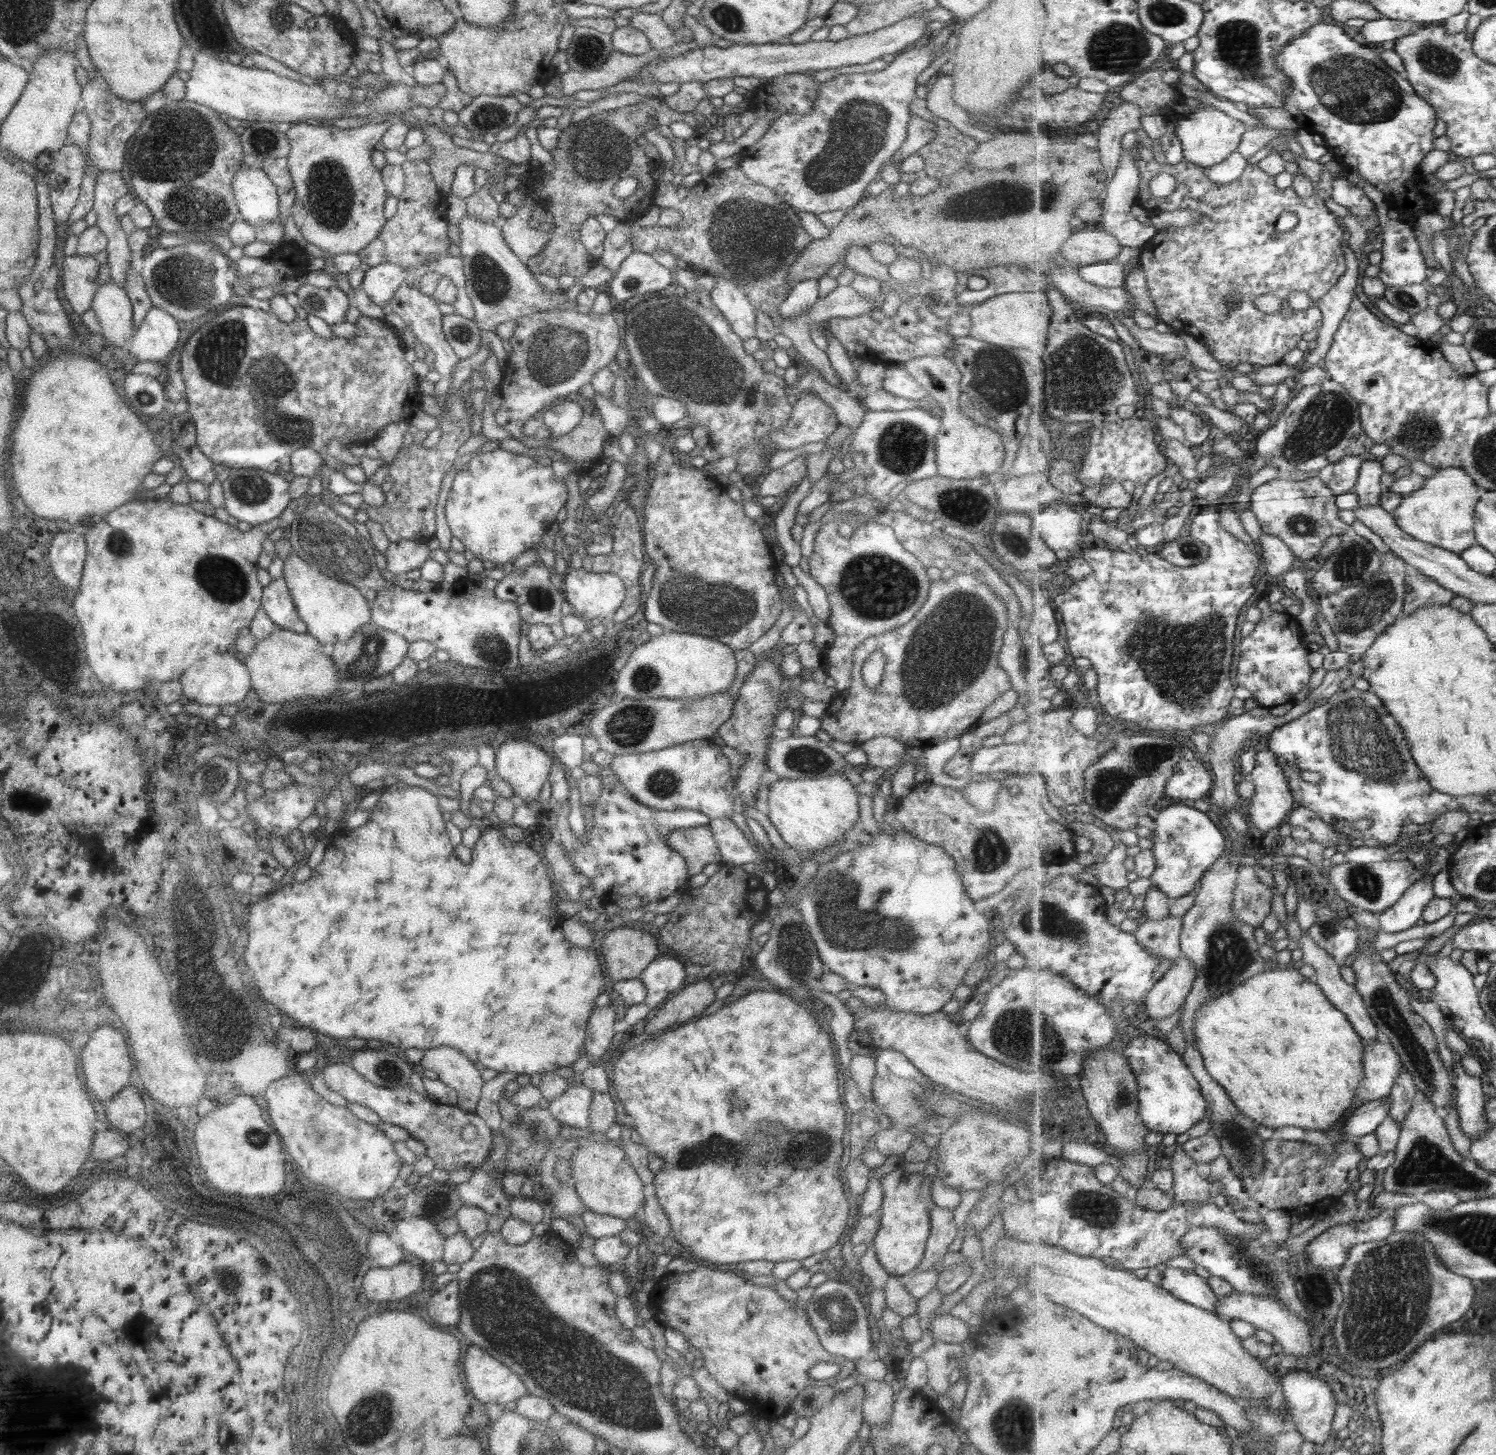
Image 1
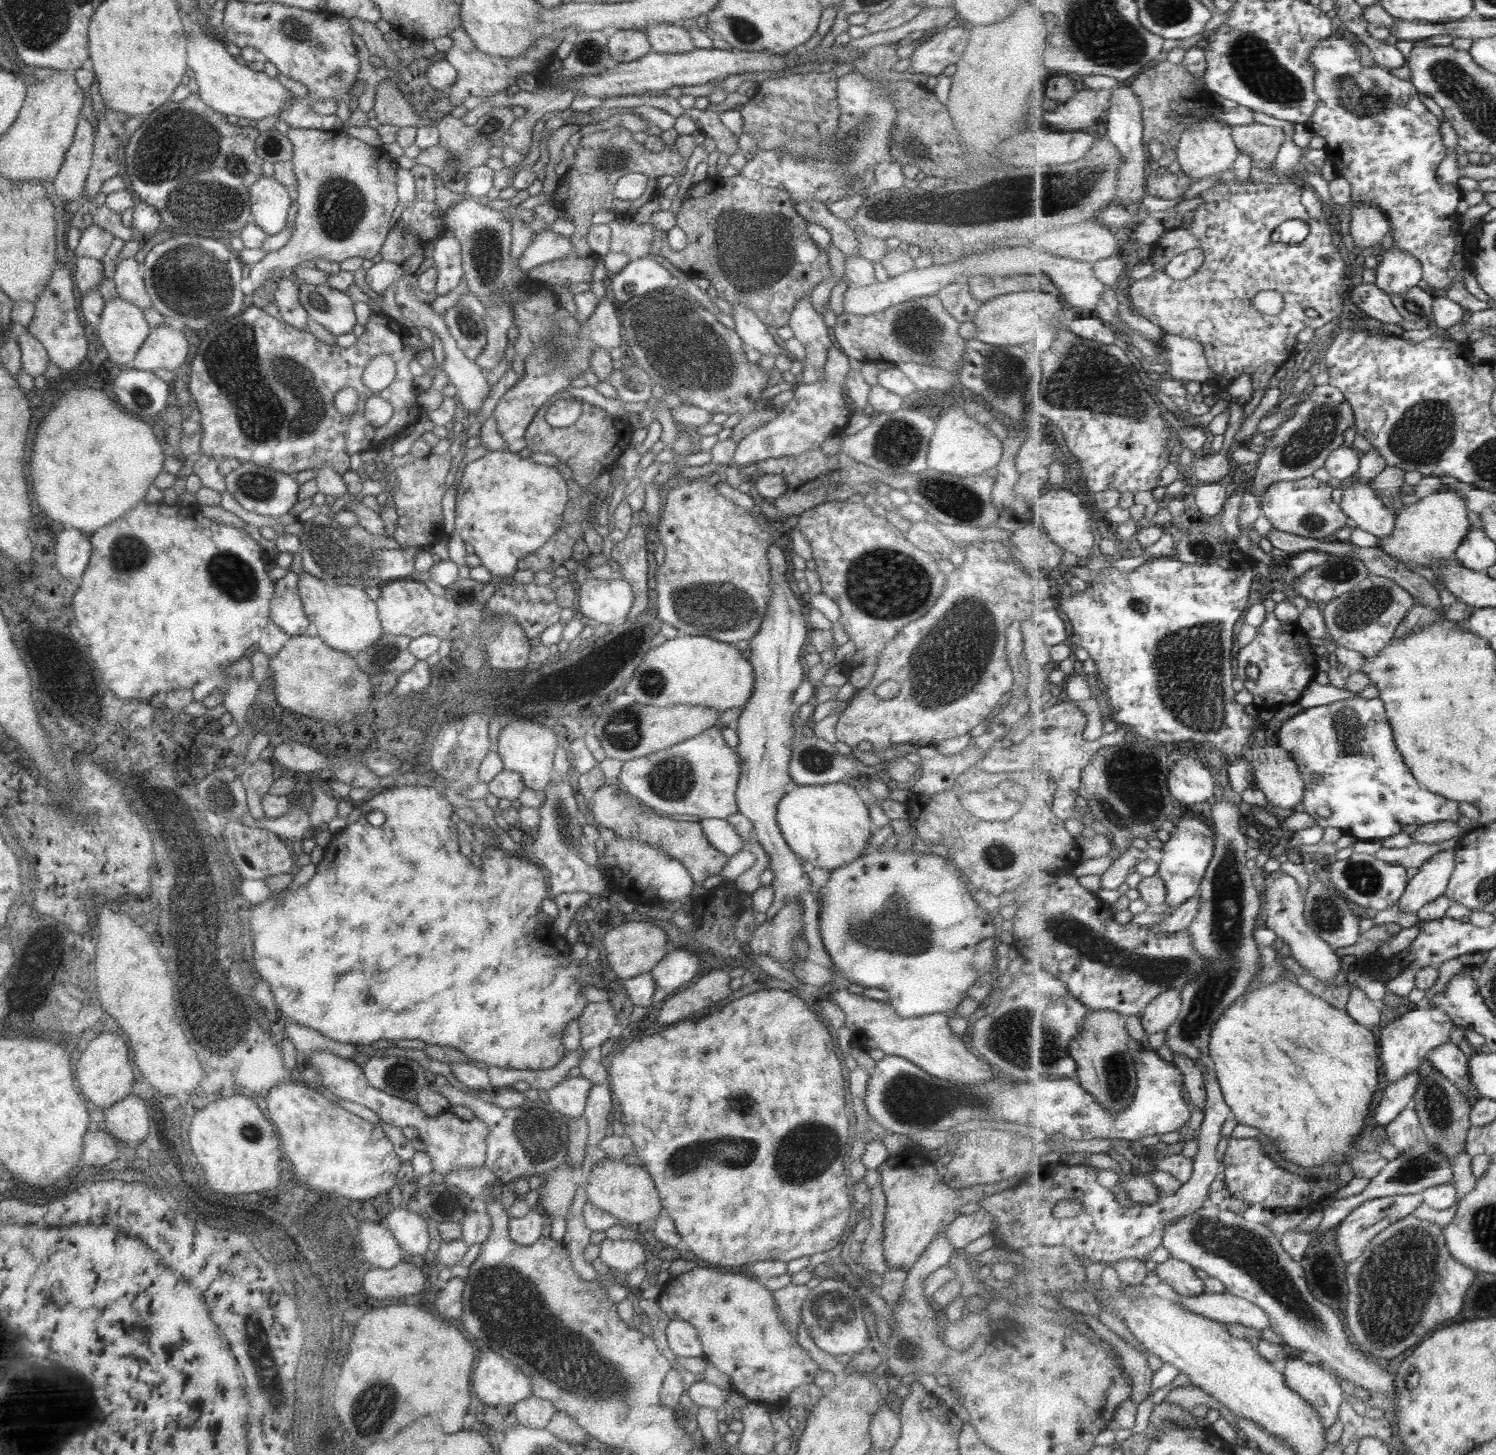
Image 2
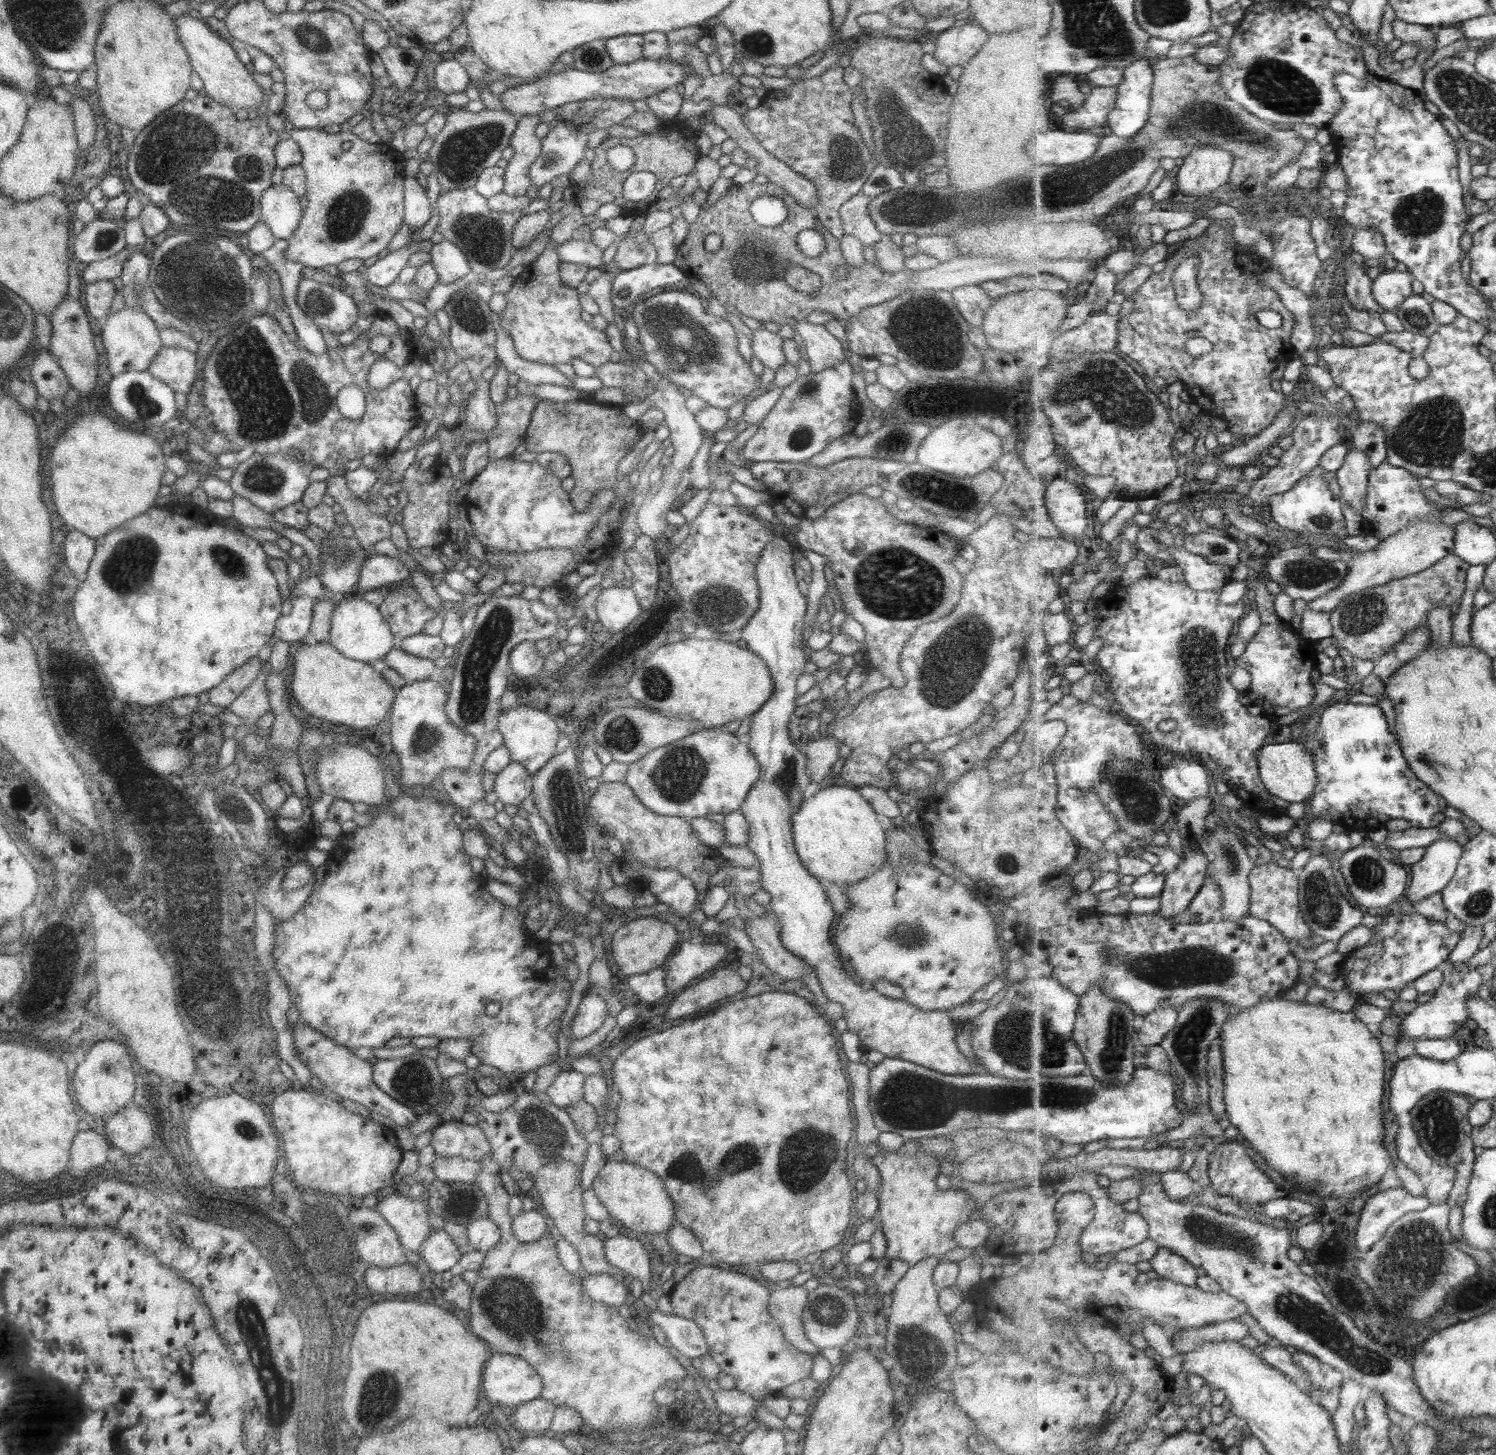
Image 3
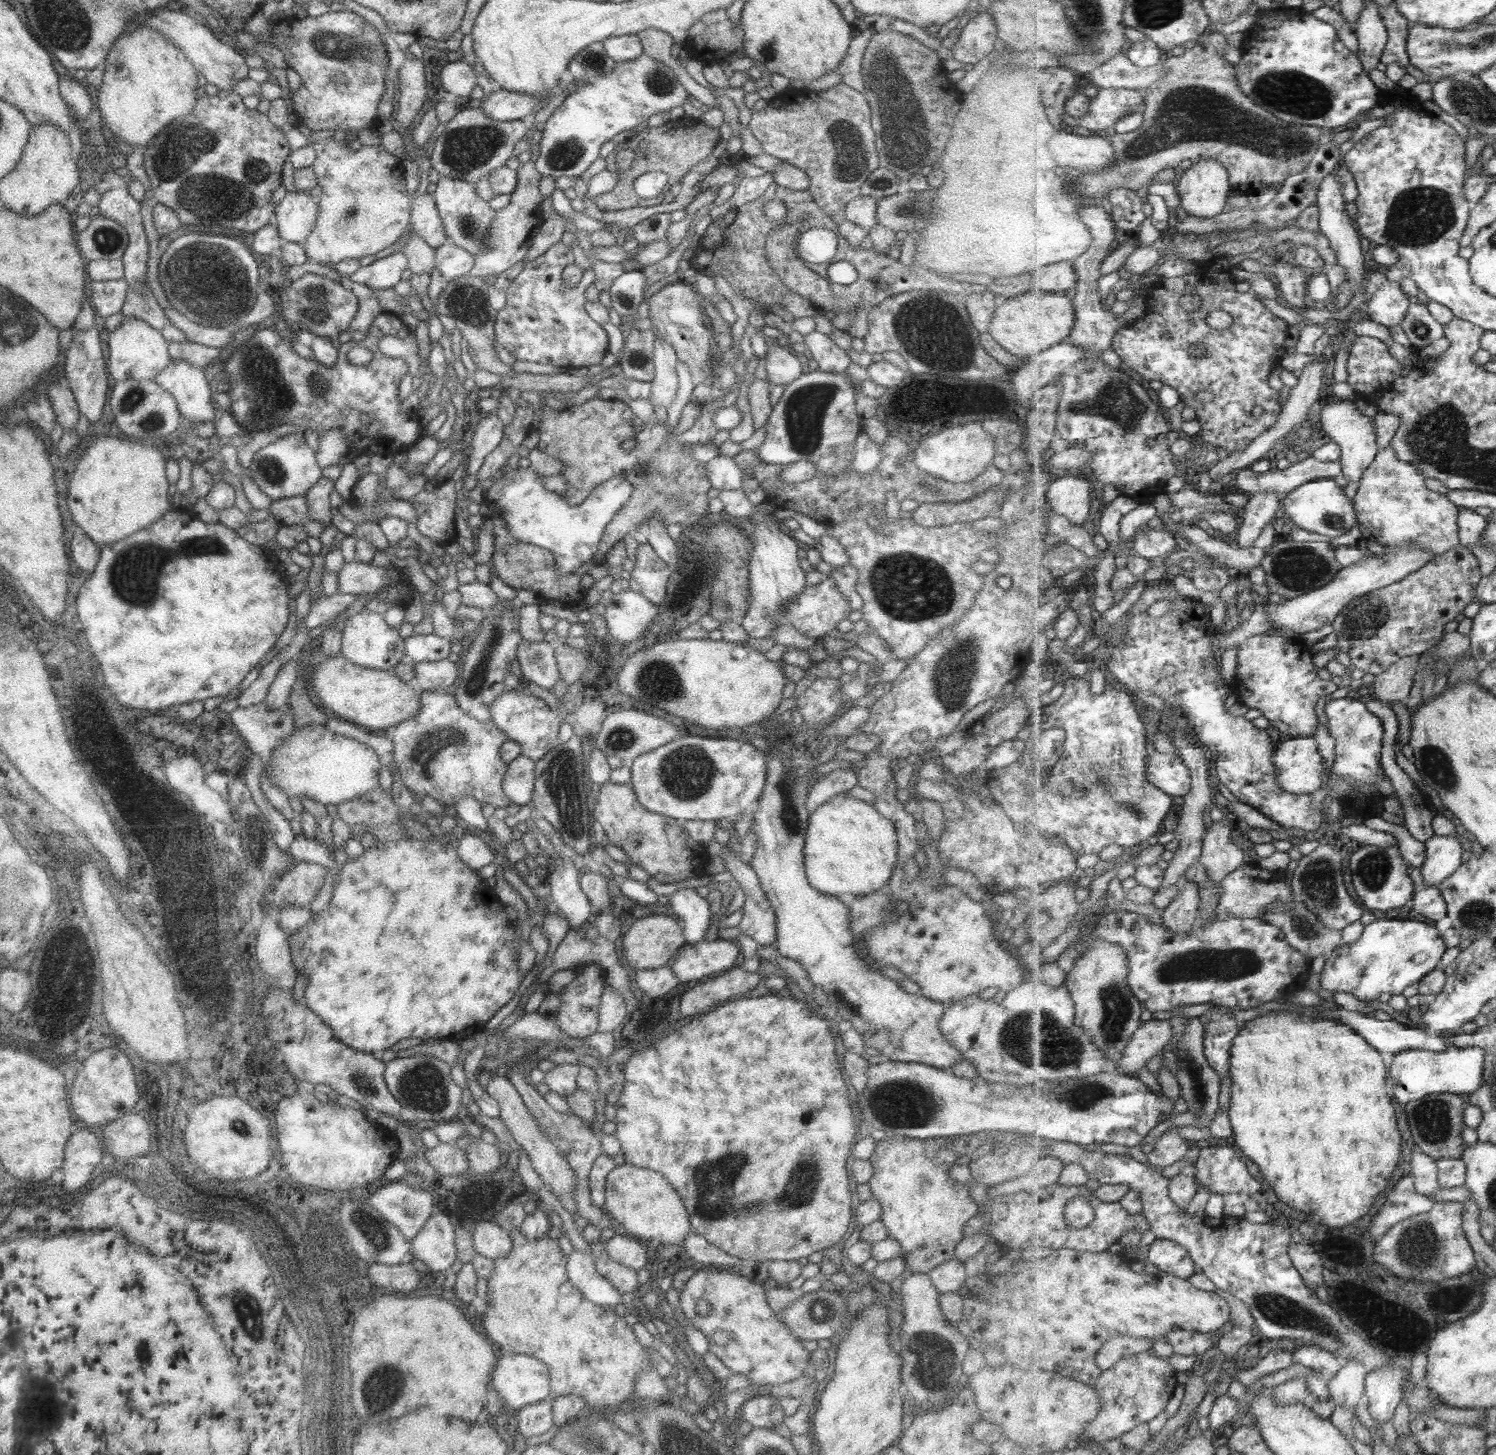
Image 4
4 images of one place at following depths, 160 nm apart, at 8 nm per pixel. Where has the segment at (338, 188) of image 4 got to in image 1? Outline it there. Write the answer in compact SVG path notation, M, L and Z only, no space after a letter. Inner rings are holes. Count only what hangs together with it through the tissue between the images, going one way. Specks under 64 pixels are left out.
M384 120L359 128L339 129L329 123L318 126L295 123L284 132L290 144L289 152L285 156L286 167L294 190L294 204L290 215L303 238L302 243L309 242L327 254L357 255L379 234L386 221L383 217L383 202L388 194L380 170L371 163L371 148L379 142L391 124L391 120Z

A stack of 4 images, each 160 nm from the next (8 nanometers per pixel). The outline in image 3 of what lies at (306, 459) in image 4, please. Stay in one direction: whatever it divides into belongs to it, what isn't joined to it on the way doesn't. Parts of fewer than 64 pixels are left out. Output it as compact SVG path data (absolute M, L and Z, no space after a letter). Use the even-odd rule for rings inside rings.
M253 454L232 469L233 474L227 484L234 496L249 501L261 512L272 514L275 510L300 501L301 494L310 484L308 480L310 470L310 465L301 460L289 458L285 454L269 454L269 456Z

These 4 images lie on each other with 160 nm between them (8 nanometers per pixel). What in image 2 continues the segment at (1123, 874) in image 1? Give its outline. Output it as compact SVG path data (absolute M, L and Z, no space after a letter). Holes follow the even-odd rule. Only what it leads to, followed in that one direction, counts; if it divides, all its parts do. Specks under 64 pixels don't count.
M1127 742L1123 746L1121 756L1121 743L1111 745L1098 750L1093 760L1083 769L1082 785L1079 792L1089 803L1089 808L1097 821L1100 821L1112 833L1112 861L1111 865L1127 850L1130 849L1135 838L1147 839L1153 837L1159 828L1163 828L1163 822L1172 820L1169 818L1175 810L1174 796L1168 787L1169 760L1167 760L1167 748L1164 743L1141 744L1141 742Z

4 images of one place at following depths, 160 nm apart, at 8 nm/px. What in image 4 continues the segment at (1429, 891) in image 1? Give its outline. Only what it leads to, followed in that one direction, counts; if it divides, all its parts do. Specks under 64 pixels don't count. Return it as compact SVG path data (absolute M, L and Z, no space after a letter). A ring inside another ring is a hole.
M1435 835L1433 838L1426 840L1427 858L1425 864L1420 868L1421 876L1424 883L1421 886L1437 886L1443 879L1449 878L1462 864L1463 864L1463 845L1459 837L1454 836L1439 836Z

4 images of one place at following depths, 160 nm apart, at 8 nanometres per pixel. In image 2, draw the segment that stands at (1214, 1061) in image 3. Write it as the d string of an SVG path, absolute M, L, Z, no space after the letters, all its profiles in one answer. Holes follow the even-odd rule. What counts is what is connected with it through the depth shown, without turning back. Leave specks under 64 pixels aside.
M1208 1061L1209 1072L1205 1074L1206 1091L1208 1094L1207 1104L1205 1107L1204 1118L1200 1127L1199 1144L1200 1149L1197 1156L1194 1158L1194 1171L1192 1177L1182 1186L1182 1189L1174 1195L1162 1194L1161 1198L1157 1199L1153 1204L1139 1203L1135 1207L1123 1207L1123 1205L1115 1204L1115 1194L1111 1189L1105 1188L1099 1184L1097 1176L1099 1169L1085 1165L1067 1165L1061 1162L1057 1157L1042 1156L1041 1171L1026 1174L1015 1187L1003 1190L997 1194L992 1194L978 1201L980 1209L988 1212L994 1220L993 1238L995 1244L1000 1242L1004 1244L1007 1250L1013 1253L1016 1248L1025 1246L1043 1245L1043 1246L1068 1246L1072 1248L1078 1255L1084 1256L1091 1260L1091 1263L1106 1262L1112 1264L1127 1258L1137 1258L1140 1261L1147 1261L1147 1256L1164 1244L1164 1228L1178 1218L1187 1216L1191 1213L1196 1213L1197 1210L1204 1208L1205 1200L1211 1192L1211 1184L1215 1182L1217 1174L1223 1173L1224 1161L1219 1161L1217 1158L1217 1144L1221 1142L1223 1134L1223 1124L1229 1119L1235 1118L1233 1109L1224 1099L1222 1088L1216 1072L1213 1070L1213 1065ZM1065 1199L1079 1199L1083 1204L1083 1211L1071 1219L1057 1219L1055 1208L1059 1202Z

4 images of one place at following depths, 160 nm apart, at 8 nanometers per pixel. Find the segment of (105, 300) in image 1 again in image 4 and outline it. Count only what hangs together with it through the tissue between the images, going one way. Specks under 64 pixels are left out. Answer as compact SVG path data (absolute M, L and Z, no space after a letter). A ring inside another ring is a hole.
M124 317L121 325L116 327L108 334L108 347L107 352L107 365L106 373L109 377L113 378L115 382L123 380L154 380L154 376L159 374L169 363L170 358L167 354L167 342L165 339L148 323L143 322L141 319L133 317Z

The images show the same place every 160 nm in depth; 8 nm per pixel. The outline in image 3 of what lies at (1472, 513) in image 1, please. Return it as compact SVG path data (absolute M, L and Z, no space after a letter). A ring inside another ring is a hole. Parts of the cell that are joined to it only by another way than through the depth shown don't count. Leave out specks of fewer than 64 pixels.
M1423 519L1423 521L1417 521L1407 529L1393 535L1393 537L1380 540L1375 550L1363 551L1349 556L1350 567L1343 586L1335 588L1335 592L1329 592L1329 594L1325 594L1325 597L1321 596L1319 600L1313 600L1307 605L1313 612L1332 613L1351 594L1385 585L1397 578L1422 573L1454 553L1456 534L1457 526L1451 526L1444 520L1425 521Z

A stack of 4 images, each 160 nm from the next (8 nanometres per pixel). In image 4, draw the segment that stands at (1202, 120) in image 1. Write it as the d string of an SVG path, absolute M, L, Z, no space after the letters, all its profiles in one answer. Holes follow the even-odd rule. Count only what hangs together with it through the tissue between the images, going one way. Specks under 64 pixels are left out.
M1215 158L1195 162L1189 169L1185 170L1181 178L1178 180L1177 190L1181 197L1180 206L1191 216L1199 218L1215 218L1225 212L1227 200L1229 200L1229 192L1233 190L1232 182L1230 181L1229 171Z

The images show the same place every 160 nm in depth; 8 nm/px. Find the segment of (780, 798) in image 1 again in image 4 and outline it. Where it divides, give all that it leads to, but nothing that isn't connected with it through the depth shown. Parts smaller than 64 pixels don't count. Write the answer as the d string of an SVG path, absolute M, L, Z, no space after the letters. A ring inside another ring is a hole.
M846 793L835 794L809 814L806 823L803 866L809 886L825 896L842 899L849 896L865 896L880 890L888 882L897 860L896 830L891 821L883 818L872 804L851 798Z

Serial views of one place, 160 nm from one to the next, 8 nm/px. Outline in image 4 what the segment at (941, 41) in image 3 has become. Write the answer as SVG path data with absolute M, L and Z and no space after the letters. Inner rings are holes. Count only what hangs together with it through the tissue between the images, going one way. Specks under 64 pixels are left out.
M977 10L970 16L965 27L956 34L953 46L949 48L952 59L961 64L972 64L991 54L997 43L996 30L989 12Z

